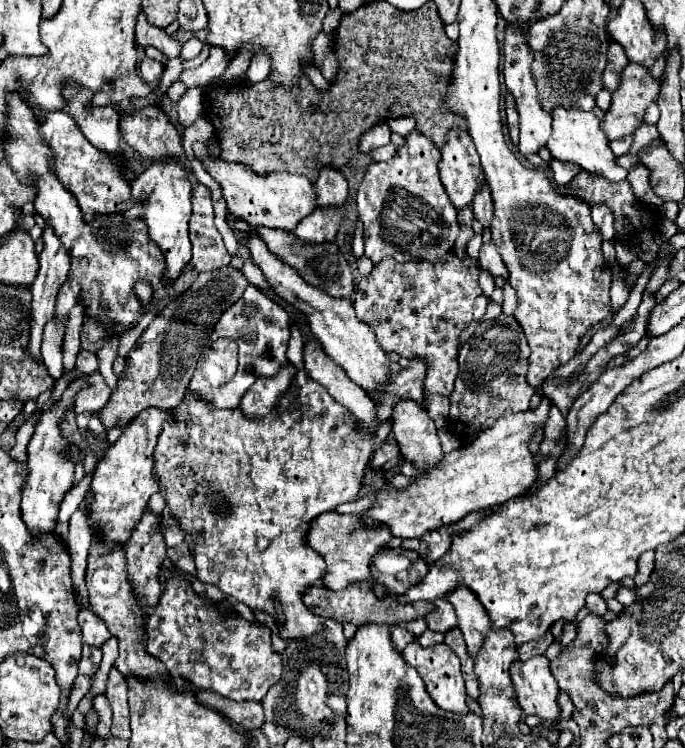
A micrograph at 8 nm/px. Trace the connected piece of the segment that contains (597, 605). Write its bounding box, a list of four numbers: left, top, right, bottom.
[586,594,608,614]

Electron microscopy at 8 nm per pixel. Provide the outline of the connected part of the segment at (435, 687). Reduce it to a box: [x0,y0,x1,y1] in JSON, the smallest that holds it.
[402,642,468,714]

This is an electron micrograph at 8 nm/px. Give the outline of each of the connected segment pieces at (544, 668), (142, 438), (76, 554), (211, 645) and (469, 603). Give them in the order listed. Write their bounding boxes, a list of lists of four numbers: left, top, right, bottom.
[[510,654,560,722],[90,408,174,546],[68,504,90,608],[146,570,282,702],[446,588,490,658]]

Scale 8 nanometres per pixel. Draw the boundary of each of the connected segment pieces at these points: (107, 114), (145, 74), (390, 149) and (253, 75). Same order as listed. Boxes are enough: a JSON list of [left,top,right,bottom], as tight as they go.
[[62,84,122,154],[140,56,164,82],[372,144,396,162],[244,50,272,84]]

